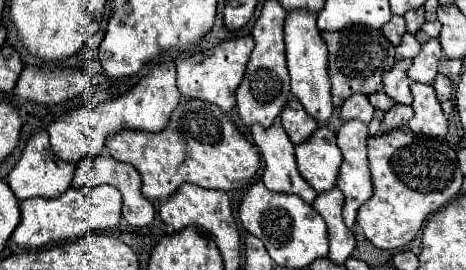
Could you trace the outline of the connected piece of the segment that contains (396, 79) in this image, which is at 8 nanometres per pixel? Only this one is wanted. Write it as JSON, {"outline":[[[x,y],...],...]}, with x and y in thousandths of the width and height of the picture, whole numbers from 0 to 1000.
{"outline":[[[884,219],[850,226],[841,263],[833,263],[833,278],[824,278],[824,337],[845,381],[863,381],[863,389],[884,381],[880,293],[871,285],[871,263],[880,241],[884,241]]]}

